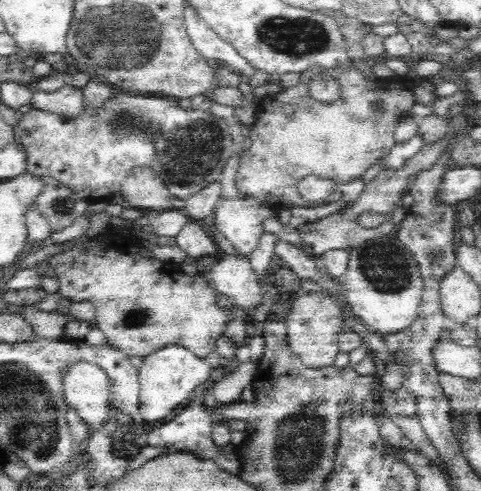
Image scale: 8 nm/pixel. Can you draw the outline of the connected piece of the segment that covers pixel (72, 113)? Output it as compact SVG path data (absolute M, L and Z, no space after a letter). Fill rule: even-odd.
M71 85L60 86L53 92L37 91L32 94L31 105L65 118L75 118L86 106L83 89Z

